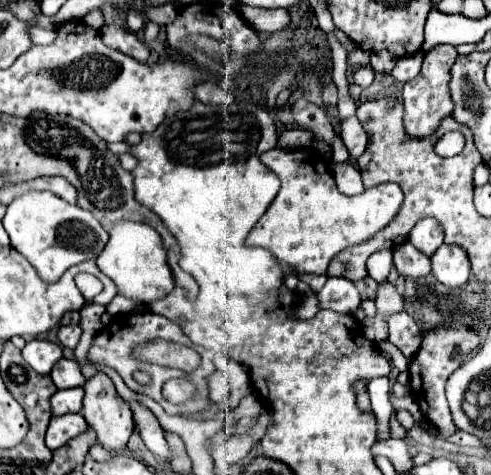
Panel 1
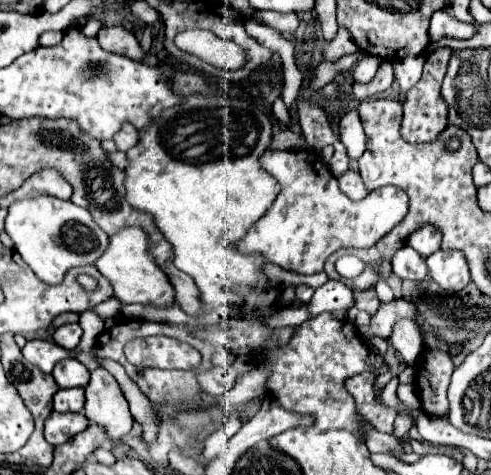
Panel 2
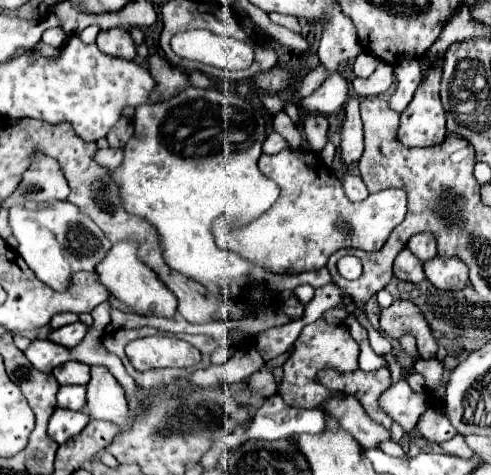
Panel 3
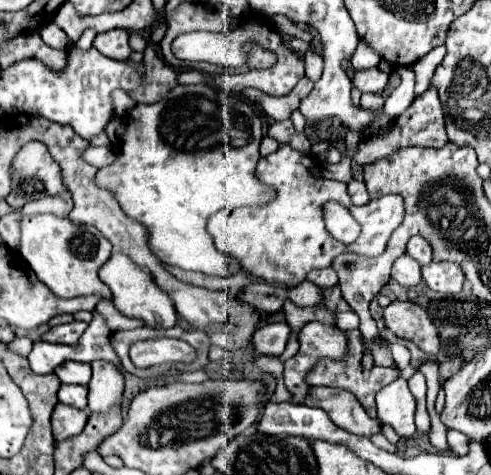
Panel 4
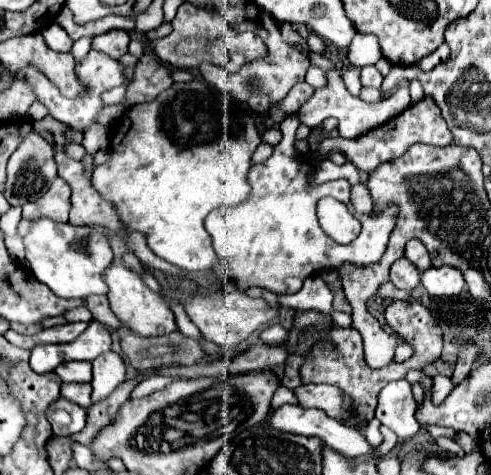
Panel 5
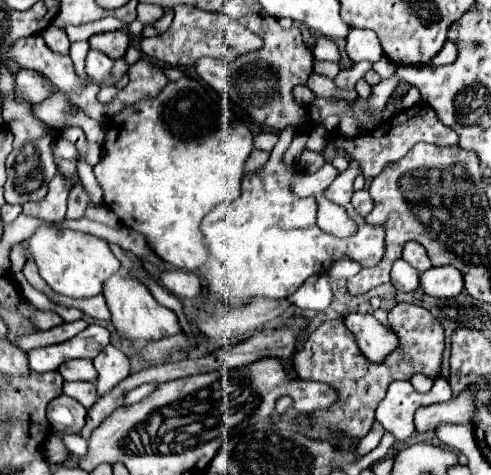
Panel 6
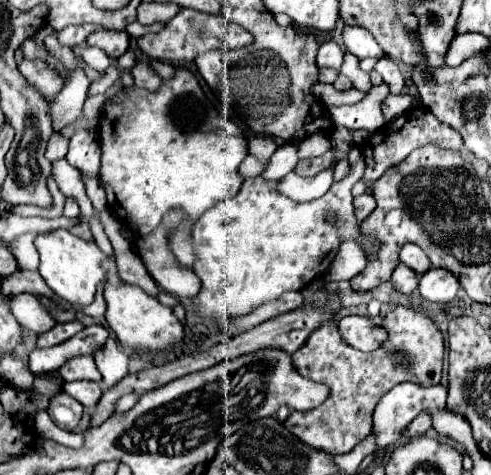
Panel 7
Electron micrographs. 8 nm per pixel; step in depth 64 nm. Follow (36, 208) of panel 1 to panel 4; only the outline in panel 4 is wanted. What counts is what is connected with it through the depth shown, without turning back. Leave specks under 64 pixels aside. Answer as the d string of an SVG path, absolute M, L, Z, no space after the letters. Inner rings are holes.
M52 214L40 216L22 216L22 246L20 254L38 276L56 296L76 298L86 294L100 294L112 301L108 286L98 278L100 266L110 258L112 244L92 226L72 224L68 218L58 218Z

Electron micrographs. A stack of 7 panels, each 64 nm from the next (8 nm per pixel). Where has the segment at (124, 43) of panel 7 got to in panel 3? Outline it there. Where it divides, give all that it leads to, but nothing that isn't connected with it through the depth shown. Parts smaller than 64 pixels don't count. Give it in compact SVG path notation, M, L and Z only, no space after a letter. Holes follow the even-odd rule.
M112 28L112 30L102 30L96 38L96 46L114 58L124 58L124 60L134 60L136 58L136 46L124 28Z

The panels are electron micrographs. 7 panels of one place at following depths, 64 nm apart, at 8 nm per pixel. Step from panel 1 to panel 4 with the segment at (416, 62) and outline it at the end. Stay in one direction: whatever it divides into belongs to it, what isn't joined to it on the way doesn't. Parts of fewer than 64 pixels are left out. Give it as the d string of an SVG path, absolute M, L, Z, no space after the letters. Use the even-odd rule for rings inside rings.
M408 66L408 68L396 68L396 74L400 76L401 83L388 96L388 100L382 106L384 108L382 114L388 116L390 120L398 118L412 104L412 100L414 100L414 70L412 70L412 66Z

